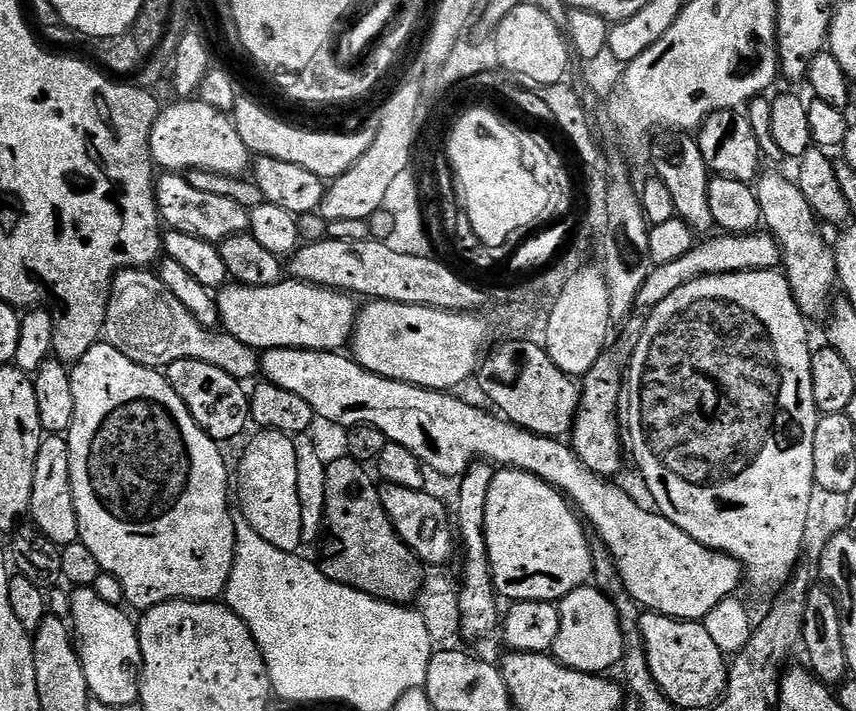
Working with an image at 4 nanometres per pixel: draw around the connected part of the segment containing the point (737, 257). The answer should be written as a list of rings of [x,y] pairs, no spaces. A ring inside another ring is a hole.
[[[757,230],[743,234],[716,234],[709,240],[693,243],[692,248],[682,258],[674,258],[674,262],[655,265],[645,275],[636,294],[635,307],[640,310],[651,310],[658,302],[670,298],[678,286],[686,286],[686,282],[694,282],[703,276],[718,274],[738,274],[739,272],[766,272],[775,269],[781,263],[780,248],[767,231]]]

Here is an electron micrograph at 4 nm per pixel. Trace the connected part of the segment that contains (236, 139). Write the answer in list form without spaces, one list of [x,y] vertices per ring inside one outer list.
[[[180,98],[156,113],[150,134],[152,162],[157,169],[177,174],[191,173],[191,168],[217,172],[220,176],[240,176],[249,171],[250,153],[238,134],[235,123],[225,113],[199,98]]]

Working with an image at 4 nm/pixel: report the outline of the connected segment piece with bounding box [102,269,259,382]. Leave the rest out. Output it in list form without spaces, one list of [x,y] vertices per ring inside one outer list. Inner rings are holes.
[[[124,269],[113,276],[102,336],[105,343],[114,346],[135,364],[166,368],[174,361],[202,361],[218,366],[241,382],[259,373],[259,355],[255,349],[225,332],[218,337],[212,335],[178,302],[178,298],[174,298],[153,271]]]

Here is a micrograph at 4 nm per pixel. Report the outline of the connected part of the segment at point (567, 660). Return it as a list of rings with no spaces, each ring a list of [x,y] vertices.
[[[585,586],[566,594],[558,602],[560,610],[560,633],[552,644],[551,655],[560,663],[574,672],[587,672],[589,674],[607,673],[607,668],[612,668],[621,663],[626,655],[626,635],[620,629],[620,620],[616,617],[616,608],[593,586]]]

